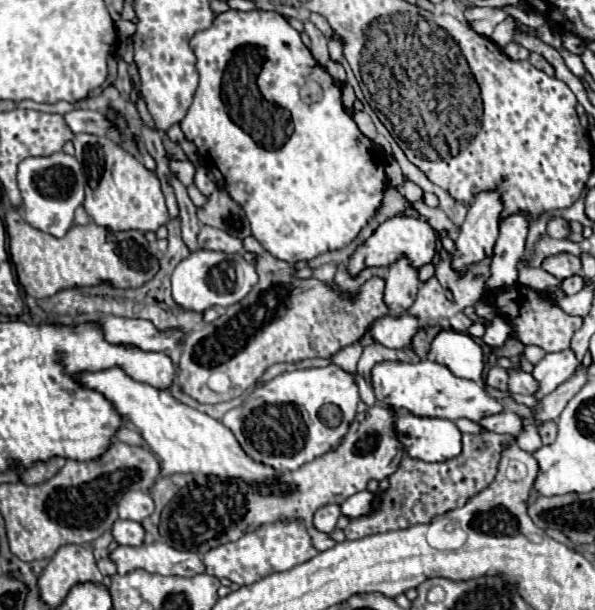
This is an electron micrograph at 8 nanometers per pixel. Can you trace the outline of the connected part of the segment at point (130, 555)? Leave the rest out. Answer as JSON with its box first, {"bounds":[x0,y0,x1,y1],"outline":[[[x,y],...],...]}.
{"bounds":[110,542,206,576],"outline":[[[164,542],[144,544],[140,548],[132,546],[118,546],[110,552],[110,558],[118,566],[118,574],[126,574],[136,568],[144,568],[148,572],[156,572],[162,576],[196,576],[206,572],[202,558],[194,552],[180,552]]]}

